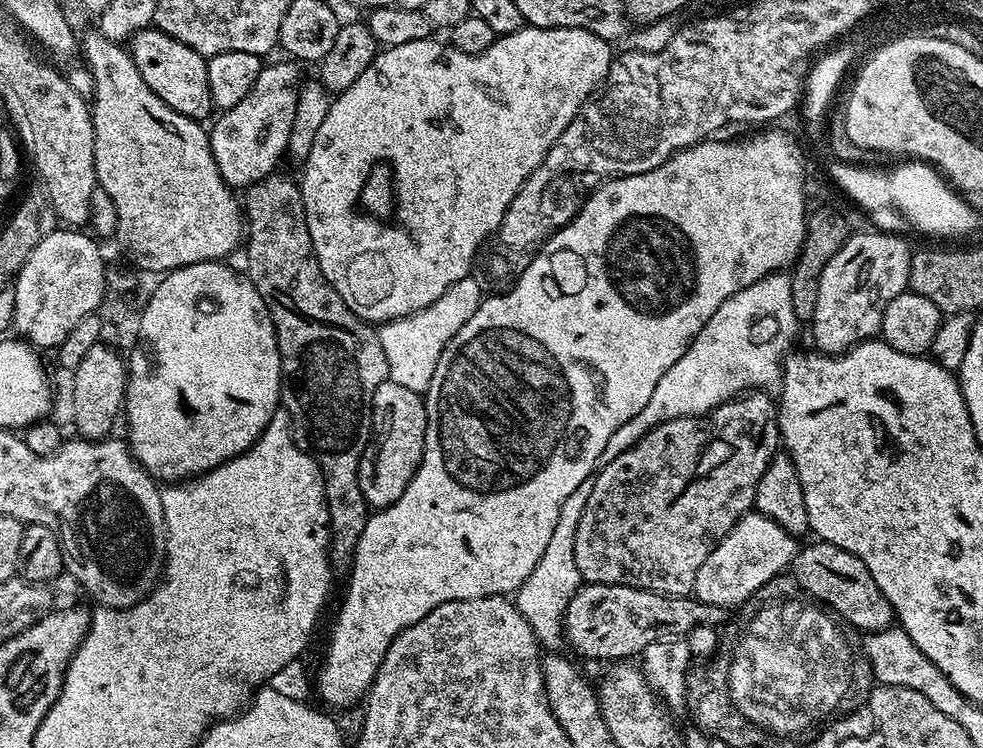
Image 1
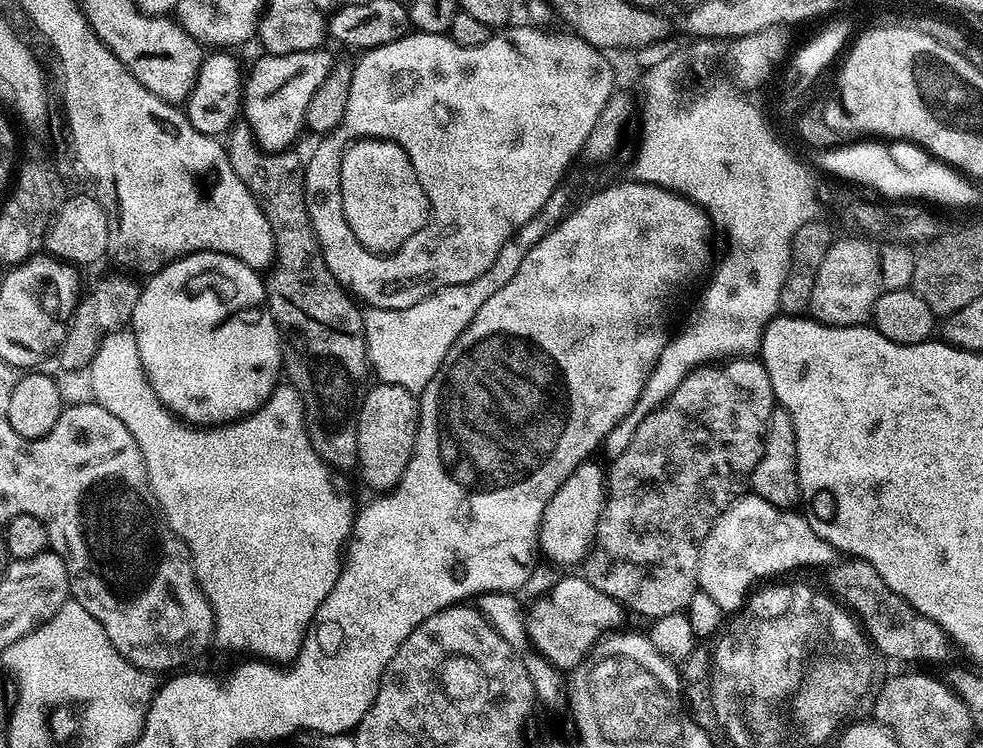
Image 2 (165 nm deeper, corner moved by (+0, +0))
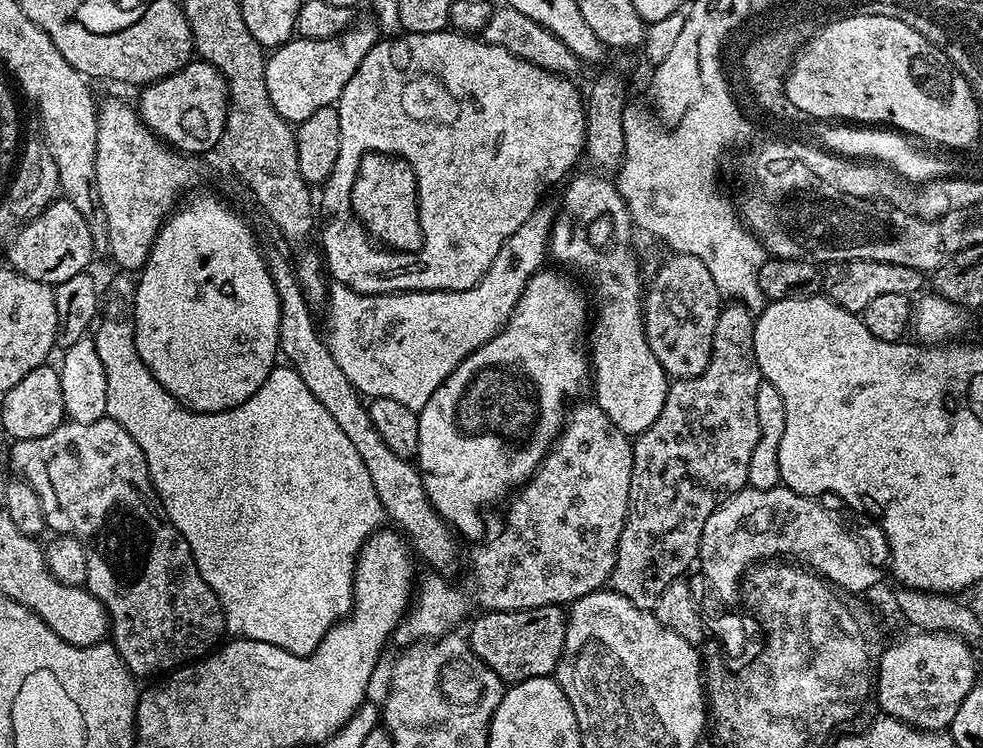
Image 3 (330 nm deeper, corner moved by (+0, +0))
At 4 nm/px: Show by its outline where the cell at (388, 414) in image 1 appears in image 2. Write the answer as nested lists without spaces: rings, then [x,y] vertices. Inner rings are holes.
[[[373,383],[358,414],[358,472],[376,491],[384,494],[400,483],[406,474],[412,451],[416,445],[416,431],[420,429],[420,401],[417,393],[397,384]]]

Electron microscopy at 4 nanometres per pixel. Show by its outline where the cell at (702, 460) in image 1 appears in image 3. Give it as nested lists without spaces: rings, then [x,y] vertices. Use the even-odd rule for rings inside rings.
[[[728,302],[720,309],[720,317],[714,326],[714,346],[710,354],[710,366],[702,370],[695,378],[685,380],[672,380],[668,385],[666,402],[662,402],[662,414],[654,418],[654,426],[650,426],[638,437],[632,440],[632,477],[630,478],[630,498],[628,499],[628,513],[626,522],[622,526],[622,534],[618,538],[618,550],[616,551],[616,561],[612,571],[610,581],[611,591],[622,594],[634,602],[634,606],[652,610],[658,602],[659,596],[671,583],[681,579],[688,567],[697,563],[700,555],[700,543],[702,542],[702,526],[706,526],[706,518],[718,510],[720,504],[726,503],[735,492],[744,489],[750,474],[750,457],[754,455],[754,445],[758,442],[758,413],[757,399],[758,386],[762,382],[758,358],[754,354],[754,330],[756,321],[753,313],[749,312],[743,304],[739,302]]]

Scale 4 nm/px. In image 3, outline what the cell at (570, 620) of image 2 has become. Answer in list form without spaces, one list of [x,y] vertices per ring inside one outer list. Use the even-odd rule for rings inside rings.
[[[559,604],[538,606],[530,610],[517,612],[485,611],[466,632],[466,639],[477,658],[486,662],[494,674],[498,674],[505,682],[519,682],[552,676],[556,663],[564,649],[568,618],[565,609]]]

